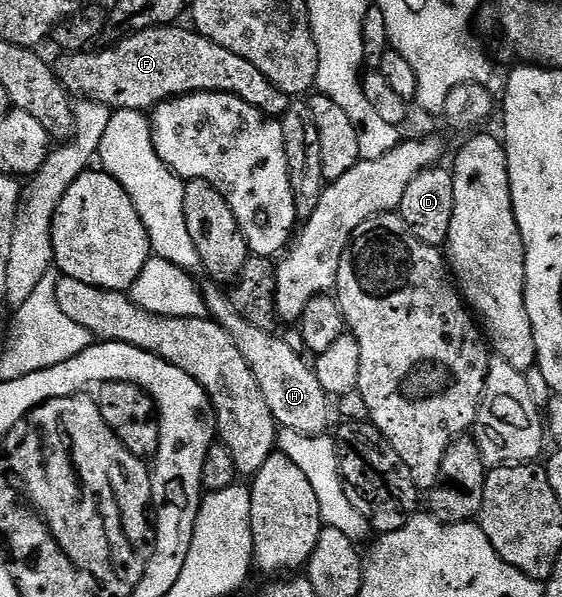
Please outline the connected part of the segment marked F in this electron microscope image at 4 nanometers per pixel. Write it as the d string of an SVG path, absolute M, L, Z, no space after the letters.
M182 26L144 29L140 33L117 40L113 44L115 47L106 47L102 52L98 52L98 49L87 49L81 53L67 54L56 63L56 74L67 91L82 99L91 99L93 103L102 103L114 111L146 113L159 107L165 99L178 99L182 95L195 95L201 91L235 95L240 97L240 101L248 101L248 105L271 117L280 117L290 108L292 97L276 89L276 85L272 85L272 81L268 81L268 77L264 77L264 73L260 73L260 69L256 69L252 61L244 61L244 57L228 53L224 45L216 45L189 26Z

